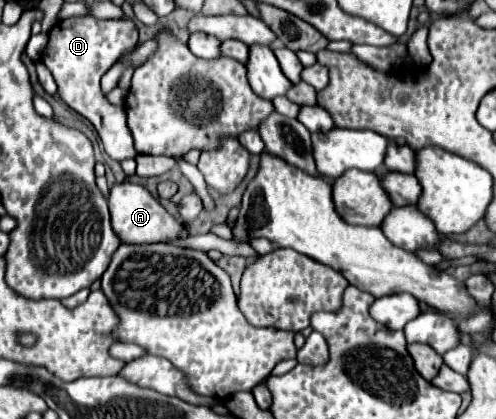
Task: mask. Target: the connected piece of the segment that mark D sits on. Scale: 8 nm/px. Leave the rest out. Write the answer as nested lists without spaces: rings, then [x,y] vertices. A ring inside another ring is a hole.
[[[71,17],[57,21],[55,27],[49,31],[49,43],[43,53],[43,63],[51,71],[53,79],[59,85],[59,97],[77,113],[93,123],[97,129],[105,153],[115,159],[135,159],[137,151],[133,147],[133,137],[127,127],[127,117],[123,107],[111,105],[99,87],[99,79],[103,73],[127,51],[135,49],[137,45],[137,27],[131,19],[119,21],[101,21],[95,17]]]

